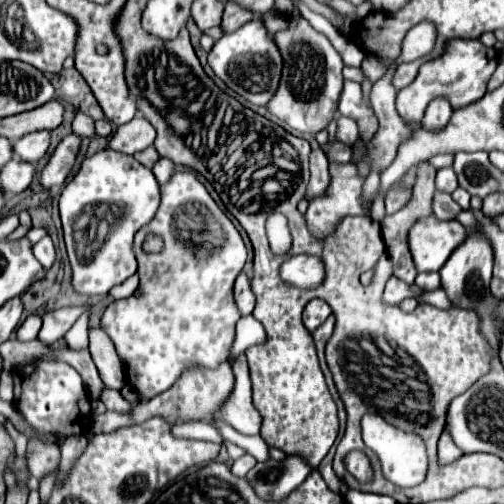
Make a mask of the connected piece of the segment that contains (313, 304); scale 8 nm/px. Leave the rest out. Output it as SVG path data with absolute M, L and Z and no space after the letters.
M313 299L307 303L307 307L303 311L303 323L309 331L315 331L329 315L331 315L331 307L321 299Z

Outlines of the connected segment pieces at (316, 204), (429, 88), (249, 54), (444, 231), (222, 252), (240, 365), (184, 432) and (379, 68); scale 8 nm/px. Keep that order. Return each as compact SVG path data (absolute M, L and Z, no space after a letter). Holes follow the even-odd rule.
M331 163L329 165L329 173L331 173L331 183L325 191L325 195L321 197L315 197L313 201L309 201L309 209L305 213L307 217L307 225L309 229L315 233L315 235L327 235L331 231L331 227L335 227L339 223L341 217L345 215L369 215L369 205L377 199L369 199L365 201L363 199L363 185L365 185L365 177L359 175L359 169L357 165L351 165L351 163Z
M453 39L451 43L447 43L445 53L439 59L423 63L415 81L397 93L397 113L405 121L421 121L429 101L435 97L441 97L441 95L451 101L453 109L475 103L477 99L481 99L485 95L487 83L495 69L497 69L497 51L495 49L481 45L481 41L477 41L477 39Z
M253 19L237 31L223 35L209 51L209 65L229 89L255 105L267 105L281 77L281 55L259 19Z
M435 215L417 219L409 229L409 251L417 271L439 271L465 237L467 229L459 221L441 221Z
M176 170L171 179L161 185L161 207L153 221L135 235L133 251L139 261L139 289L143 291L143 297L111 303L101 317L101 329L113 339L115 349L125 363L127 379L129 373L133 375L133 379L129 379L131 387L145 399L153 399L167 391L189 365L201 363L201 359L229 359L235 325L241 319L233 301L233 281L247 261L247 249L239 231L207 193L205 185L192 171ZM193 201L203 203L203 207L223 223L227 243L223 243L219 251L207 251L203 247L192 249L175 239L175 211L181 211ZM147 233L163 237L165 249L159 255L145 255L141 251Z
M241 355L233 363L233 375L235 375L235 387L231 395L223 401L219 417L243 435L259 435L261 415L251 403L251 379L245 355Z
M191 421L191 423L179 423L173 427L173 435L177 437L187 437L187 439L203 439L203 441L213 441L213 443L223 443L223 437L219 431L205 421Z
M371 54L366 55L362 62L361 69L372 84L379 80L385 73L384 67L377 61L377 58Z

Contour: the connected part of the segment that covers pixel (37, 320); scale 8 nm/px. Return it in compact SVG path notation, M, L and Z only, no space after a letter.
M29 315L29 317L21 323L21 327L17 329L15 337L17 337L19 341L33 341L33 339L37 339L39 329L41 329L41 317L39 317L39 315Z

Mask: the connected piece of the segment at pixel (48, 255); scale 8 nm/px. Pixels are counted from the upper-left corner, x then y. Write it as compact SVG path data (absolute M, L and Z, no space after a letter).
M45 235L39 243L33 245L33 255L43 265L45 271L53 265L53 261L55 261L55 249L53 249L53 241L51 241L49 235Z

